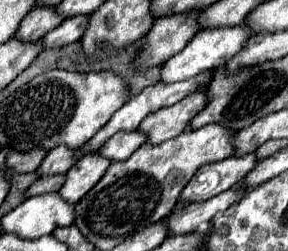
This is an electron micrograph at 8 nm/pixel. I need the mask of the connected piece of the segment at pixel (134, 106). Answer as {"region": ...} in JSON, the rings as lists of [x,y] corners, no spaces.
{"region":[[[196,77],[182,81],[182,83],[174,83],[174,85],[154,83],[154,85],[146,87],[140,95],[132,97],[126,105],[122,105],[112,115],[112,119],[88,141],[86,147],[92,147],[92,151],[96,151],[96,147],[100,143],[106,143],[114,133],[138,129],[138,125],[142,123],[144,117],[158,111],[160,107],[168,107],[168,105],[182,101],[184,97],[188,97],[194,91],[198,91],[198,79]]]}

